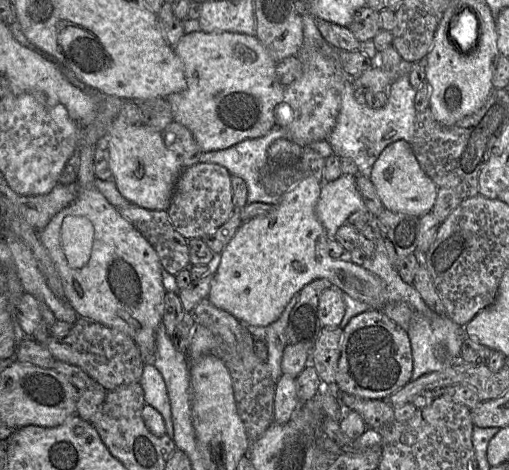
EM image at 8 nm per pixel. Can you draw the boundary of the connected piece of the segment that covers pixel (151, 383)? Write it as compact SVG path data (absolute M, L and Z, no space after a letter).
M152 362L144 364L140 384L144 391L145 404L154 407L163 417L166 434L174 440L174 427L170 400L165 381Z

